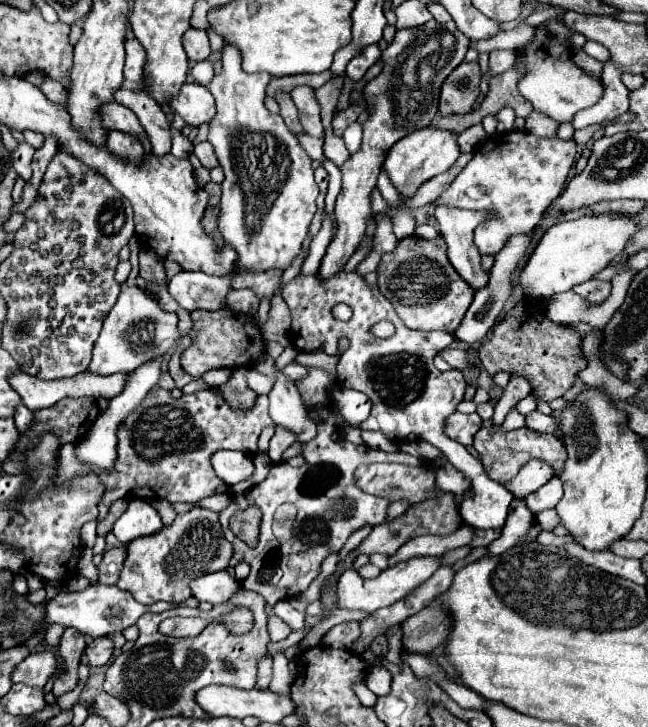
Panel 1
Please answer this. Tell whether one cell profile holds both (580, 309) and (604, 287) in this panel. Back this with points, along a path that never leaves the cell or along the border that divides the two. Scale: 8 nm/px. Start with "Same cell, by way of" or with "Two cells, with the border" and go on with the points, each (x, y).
Two cells, with the border (572, 290), (592, 304), (601, 304), (610, 297), (611, 282)

